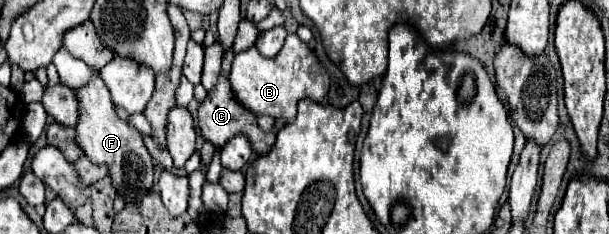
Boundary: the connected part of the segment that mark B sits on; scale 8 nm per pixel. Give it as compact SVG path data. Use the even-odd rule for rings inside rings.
M288 33L286 41L276 57L264 57L256 47L250 47L242 53L234 55L232 71L230 71L232 91L236 99L256 115L270 115L270 117L284 117L292 121L296 117L296 105L302 97L310 97L314 101L322 101L328 93L330 79L326 69L320 65L314 51L300 41L296 33Z

